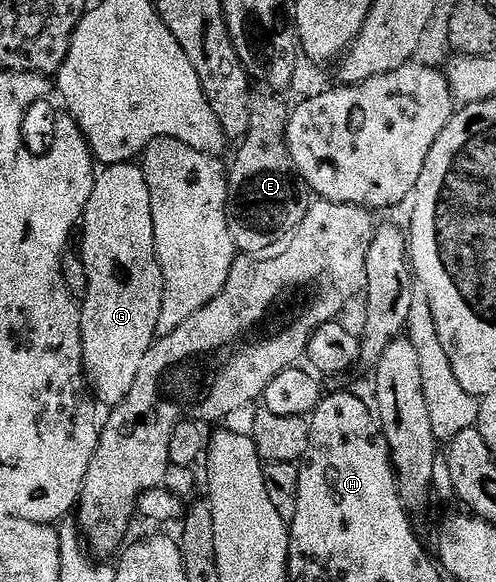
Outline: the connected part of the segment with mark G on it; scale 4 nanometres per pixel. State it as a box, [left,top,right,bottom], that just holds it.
[80,162,162,409]

